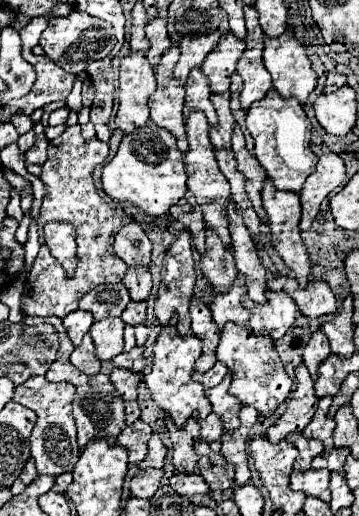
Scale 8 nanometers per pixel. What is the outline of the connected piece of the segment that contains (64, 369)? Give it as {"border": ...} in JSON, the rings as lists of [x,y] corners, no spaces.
{"border":[[[25,315],[23,323],[29,326],[38,325],[39,323],[50,323],[55,325],[55,329],[59,333],[61,347],[59,347],[57,359],[49,367],[45,379],[47,381],[69,381],[71,385],[75,385],[77,391],[75,391],[75,399],[73,399],[73,417],[75,417],[75,425],[77,425],[77,443],[79,443],[79,447],[83,449],[89,441],[95,441],[95,439],[117,439],[117,435],[125,427],[125,405],[123,405],[121,397],[117,395],[117,389],[113,387],[113,383],[109,383],[109,377],[103,375],[103,373],[97,373],[97,375],[89,377],[89,375],[77,371],[71,365],[69,355],[71,355],[73,347],[71,347],[71,339],[67,337],[67,333],[63,329],[61,318],[56,316],[33,317]]]}

